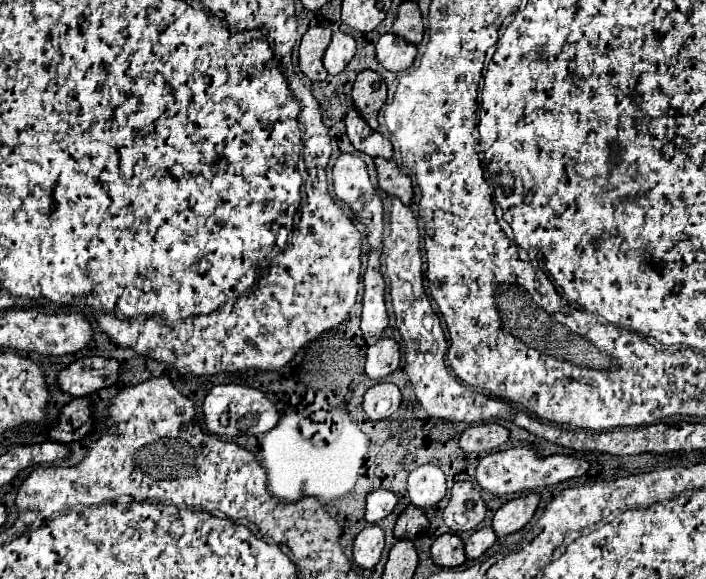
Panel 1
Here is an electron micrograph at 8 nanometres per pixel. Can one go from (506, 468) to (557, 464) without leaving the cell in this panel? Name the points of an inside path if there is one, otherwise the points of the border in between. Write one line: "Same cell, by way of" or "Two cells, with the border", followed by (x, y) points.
Same cell, by way of (524, 471), (532, 477), (544, 469)

